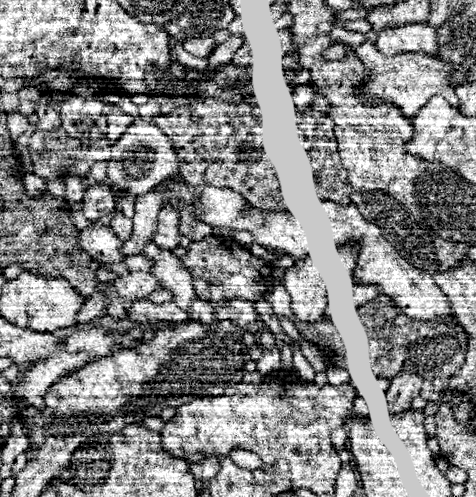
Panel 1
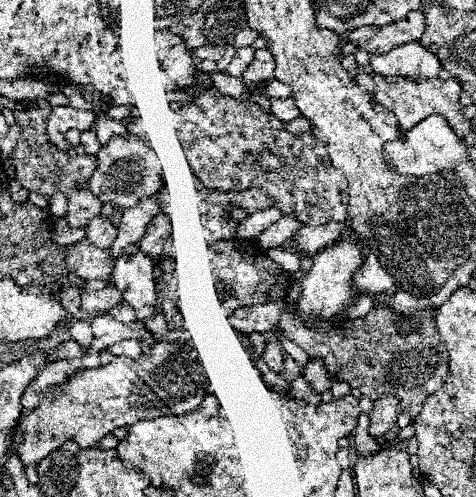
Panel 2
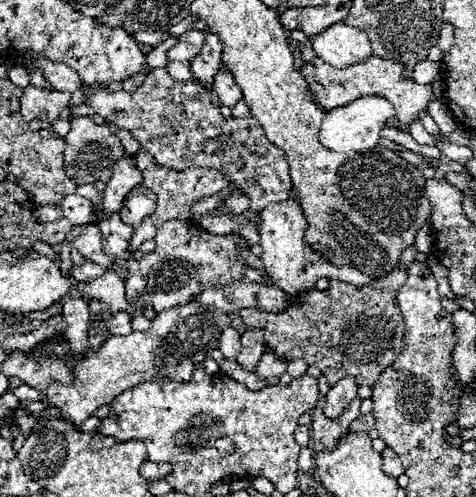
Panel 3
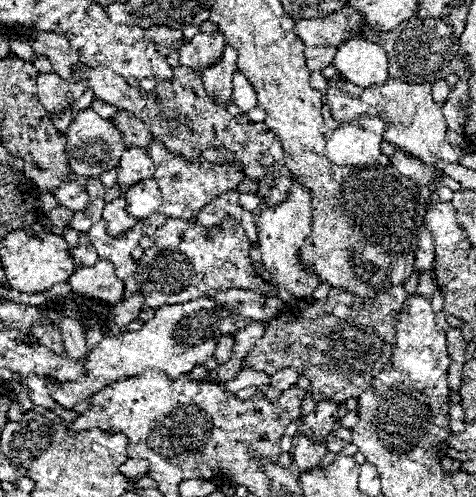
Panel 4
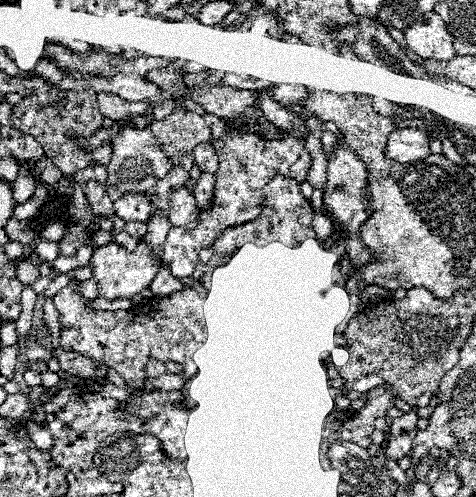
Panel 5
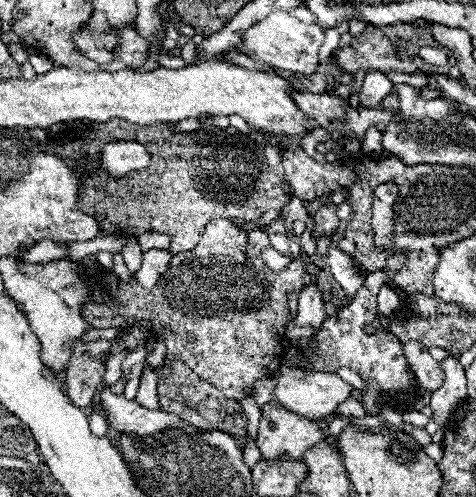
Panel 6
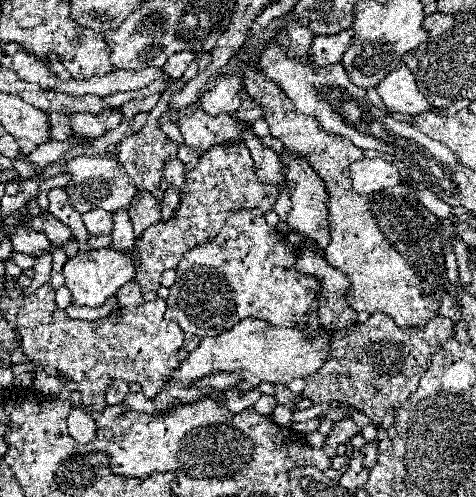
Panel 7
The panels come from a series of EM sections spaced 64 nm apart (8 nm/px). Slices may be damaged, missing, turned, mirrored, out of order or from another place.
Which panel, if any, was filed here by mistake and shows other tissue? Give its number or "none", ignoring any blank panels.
6

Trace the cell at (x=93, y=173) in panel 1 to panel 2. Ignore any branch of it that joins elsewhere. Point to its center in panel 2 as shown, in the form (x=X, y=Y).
(x=58, y=206)

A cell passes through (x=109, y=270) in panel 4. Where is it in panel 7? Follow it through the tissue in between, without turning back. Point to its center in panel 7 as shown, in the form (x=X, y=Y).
(x=130, y=296)

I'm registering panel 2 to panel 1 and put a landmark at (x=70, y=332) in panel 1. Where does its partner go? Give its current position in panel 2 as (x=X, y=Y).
(x=38, y=345)

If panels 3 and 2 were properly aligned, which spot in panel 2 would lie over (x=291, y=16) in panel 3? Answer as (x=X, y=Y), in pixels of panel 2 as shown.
(x=350, y=38)

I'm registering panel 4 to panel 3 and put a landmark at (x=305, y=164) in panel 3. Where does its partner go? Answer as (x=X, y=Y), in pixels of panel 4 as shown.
(x=311, y=174)

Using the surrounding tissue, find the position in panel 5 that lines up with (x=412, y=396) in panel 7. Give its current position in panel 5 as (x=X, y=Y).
(x=452, y=371)

